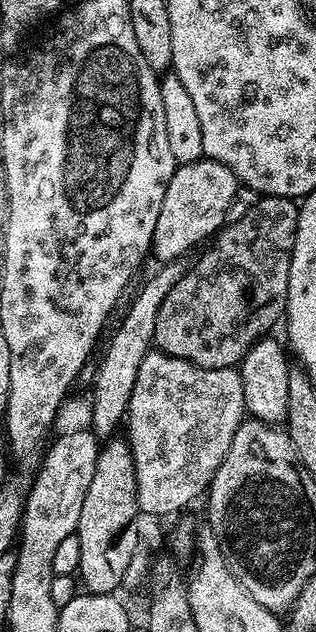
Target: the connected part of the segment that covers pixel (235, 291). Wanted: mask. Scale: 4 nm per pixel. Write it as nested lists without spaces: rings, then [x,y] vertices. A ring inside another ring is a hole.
[[[260,196],[257,201],[257,204],[250,205],[236,221],[233,219],[231,222],[225,223],[224,227],[211,237],[210,243],[203,249],[205,252],[197,258],[196,265],[193,263],[189,267],[188,273],[172,287],[170,294],[166,294],[166,302],[162,302],[162,310],[158,310],[158,322],[154,322],[154,344],[159,351],[164,352],[167,356],[189,360],[191,364],[197,364],[199,368],[236,368],[240,359],[250,350],[250,346],[254,346],[254,342],[269,335],[273,331],[272,327],[279,320],[281,323],[288,306],[290,262],[296,241],[296,227],[298,226],[300,209],[295,199],[286,196]]]

